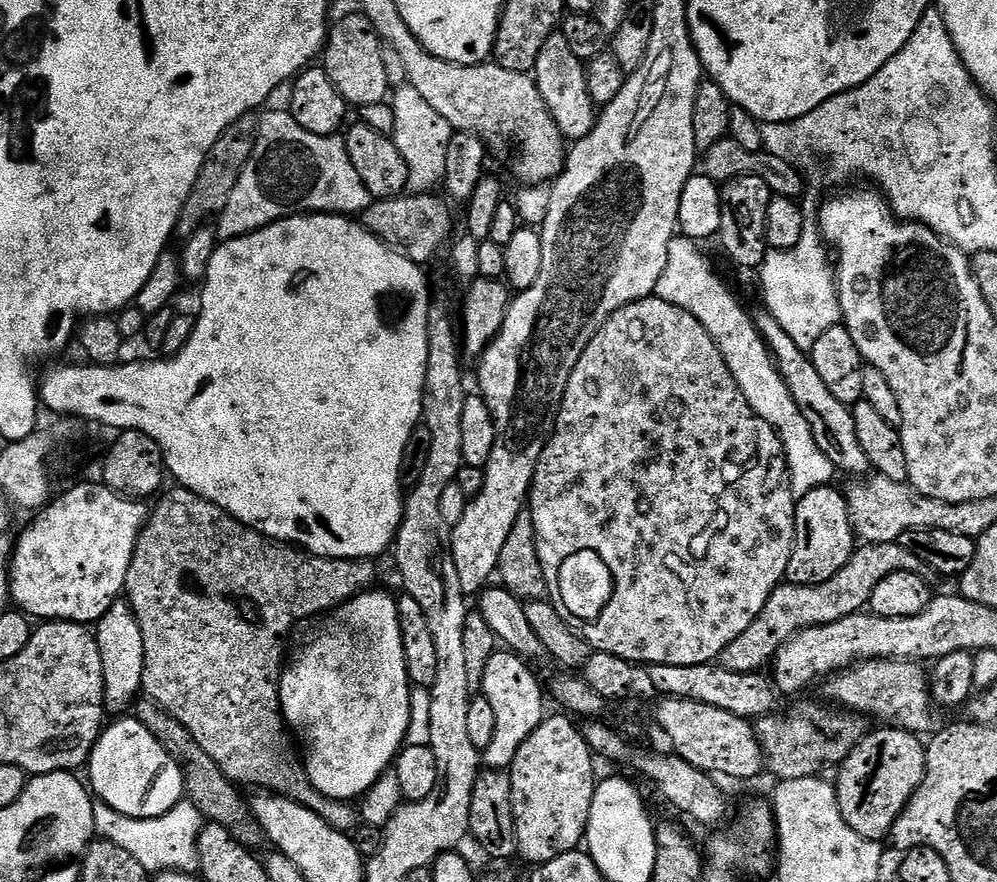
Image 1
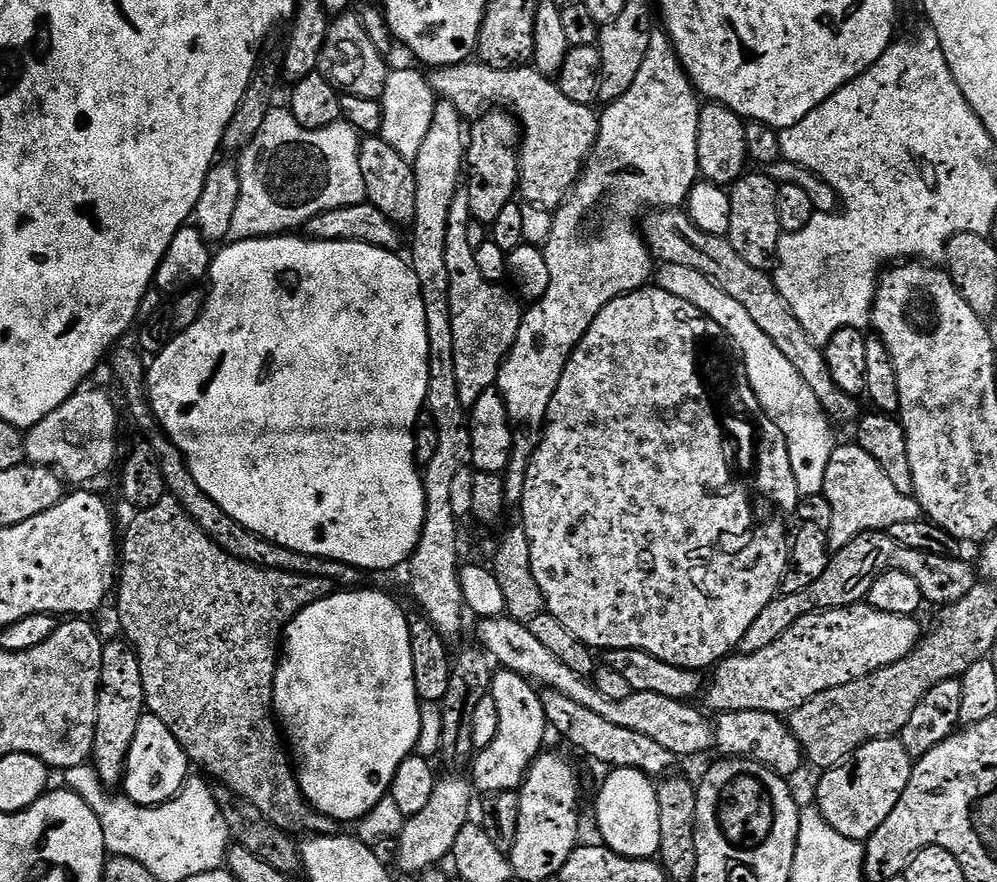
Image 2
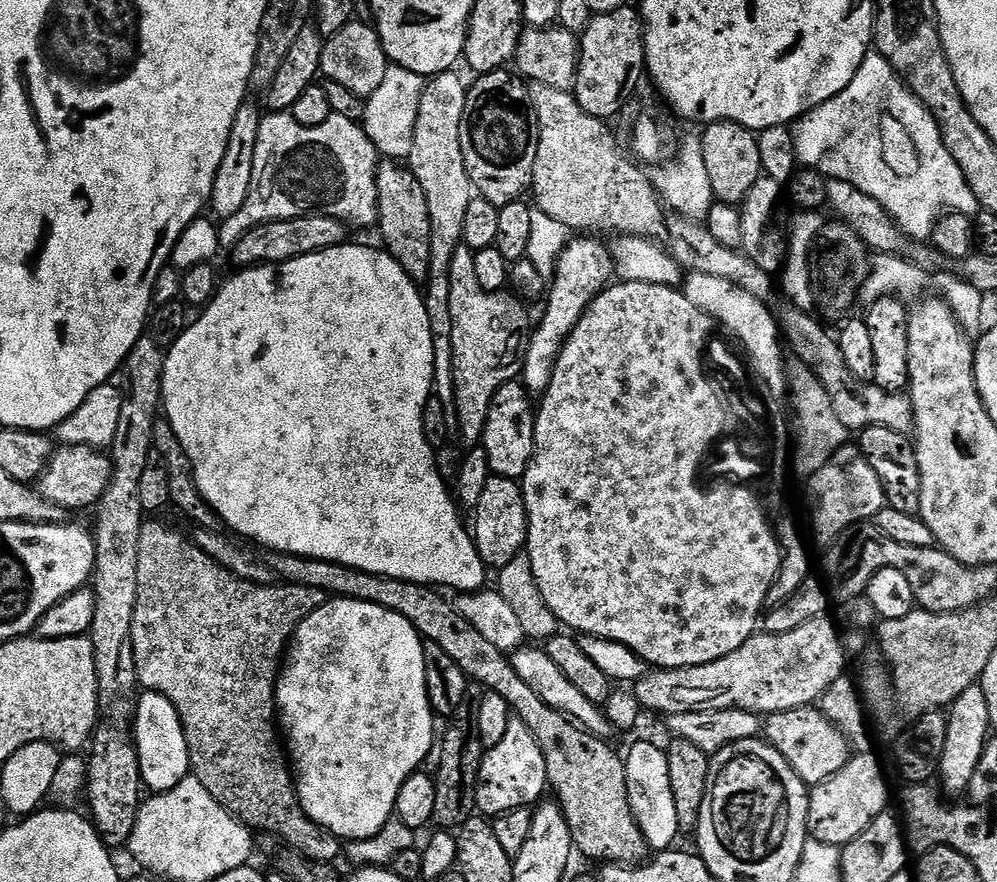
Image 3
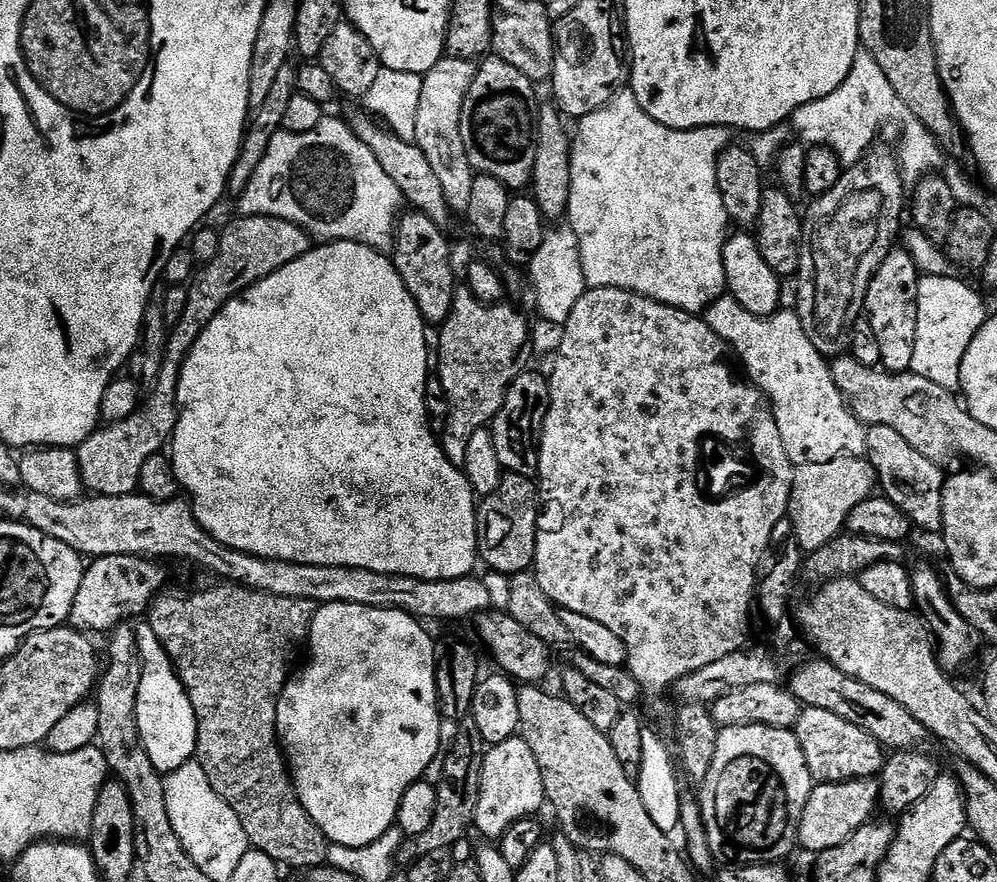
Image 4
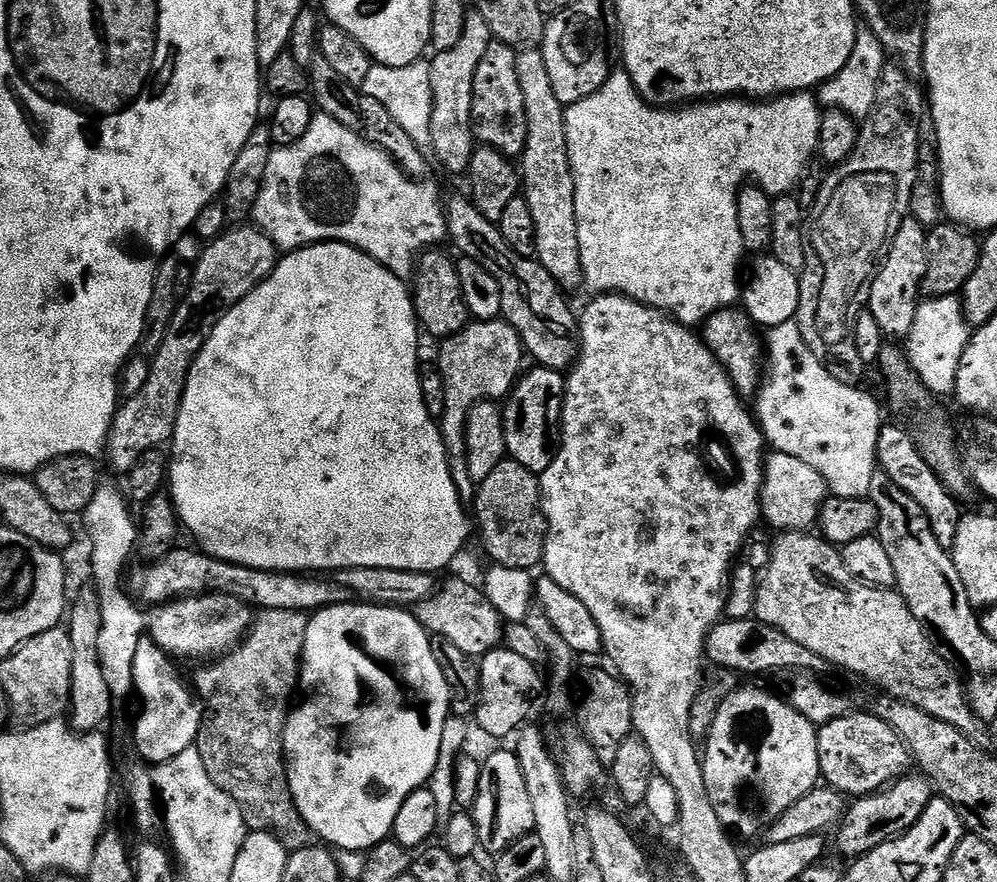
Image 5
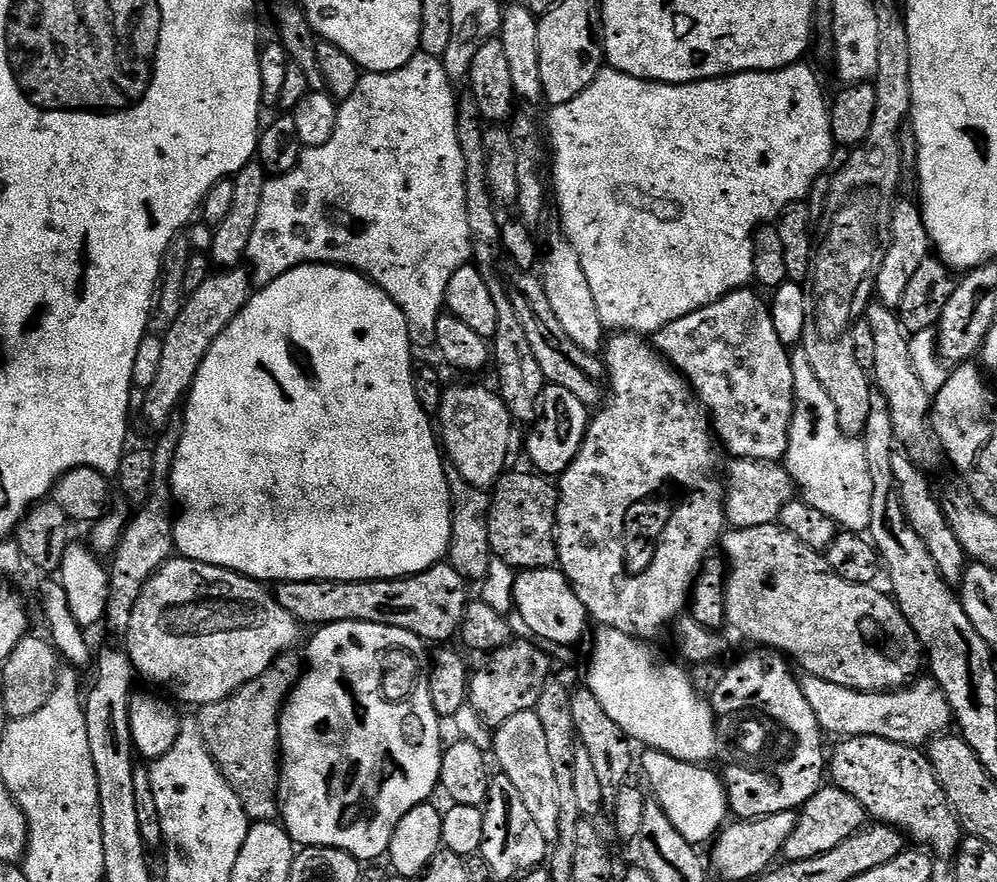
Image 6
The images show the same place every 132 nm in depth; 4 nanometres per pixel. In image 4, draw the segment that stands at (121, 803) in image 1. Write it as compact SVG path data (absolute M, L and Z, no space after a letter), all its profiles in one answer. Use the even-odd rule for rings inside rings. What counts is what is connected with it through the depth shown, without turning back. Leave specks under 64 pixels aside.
M146 620L139 621L135 625L135 636L143 664L142 681L138 688L138 708L135 711L139 736L155 768L161 774L167 774L180 769L195 757L197 718L189 696L185 694L184 684L166 654L164 644L158 641L154 628Z

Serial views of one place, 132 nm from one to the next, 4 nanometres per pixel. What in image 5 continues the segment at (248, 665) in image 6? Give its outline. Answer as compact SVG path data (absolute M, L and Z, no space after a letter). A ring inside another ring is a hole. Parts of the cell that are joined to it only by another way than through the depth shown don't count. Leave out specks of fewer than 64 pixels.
M228 596L181 598L157 607L150 616L150 637L172 658L178 656L212 656L227 653L243 641L254 623L253 609Z

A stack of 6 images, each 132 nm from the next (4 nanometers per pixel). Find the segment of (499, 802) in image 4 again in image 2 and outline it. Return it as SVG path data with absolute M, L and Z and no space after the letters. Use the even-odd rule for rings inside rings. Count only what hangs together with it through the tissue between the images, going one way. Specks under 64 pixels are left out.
M497 671L492 678L490 694L494 702L498 702L498 734L494 734L490 746L475 753L470 764L470 783L477 793L515 792L545 747L544 735L549 735L550 725L540 701L540 692L525 676Z

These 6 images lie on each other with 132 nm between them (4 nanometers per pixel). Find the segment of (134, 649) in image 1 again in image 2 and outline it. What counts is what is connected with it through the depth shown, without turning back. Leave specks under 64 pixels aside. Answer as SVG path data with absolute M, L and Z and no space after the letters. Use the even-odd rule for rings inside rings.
M119 639L104 644L100 693L94 722L94 746L90 757L90 763L96 768L98 778L109 790L119 789L124 783L131 742L138 731L139 720L146 713L142 666L138 662L138 654L127 639Z

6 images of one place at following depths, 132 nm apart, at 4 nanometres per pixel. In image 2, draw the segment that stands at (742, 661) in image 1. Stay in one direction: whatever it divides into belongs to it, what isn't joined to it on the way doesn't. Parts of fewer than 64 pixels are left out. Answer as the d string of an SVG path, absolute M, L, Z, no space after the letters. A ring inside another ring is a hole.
M887 531L867 532L858 534L854 542L846 542L846 546L835 549L831 553L826 570L822 578L810 582L806 590L798 590L789 596L780 594L771 600L754 618L754 623L746 634L742 634L738 652L742 655L752 655L755 651L770 646L800 616L808 616L811 612L819 612L825 608L849 608L851 604L861 603L867 597L872 581L876 580L883 572L905 572L918 582L918 590L922 590L925 601L929 605L947 606L966 598L970 590L978 582L978 572L964 561L964 558L942 558L938 554L922 554L922 550L910 550L902 546Z

